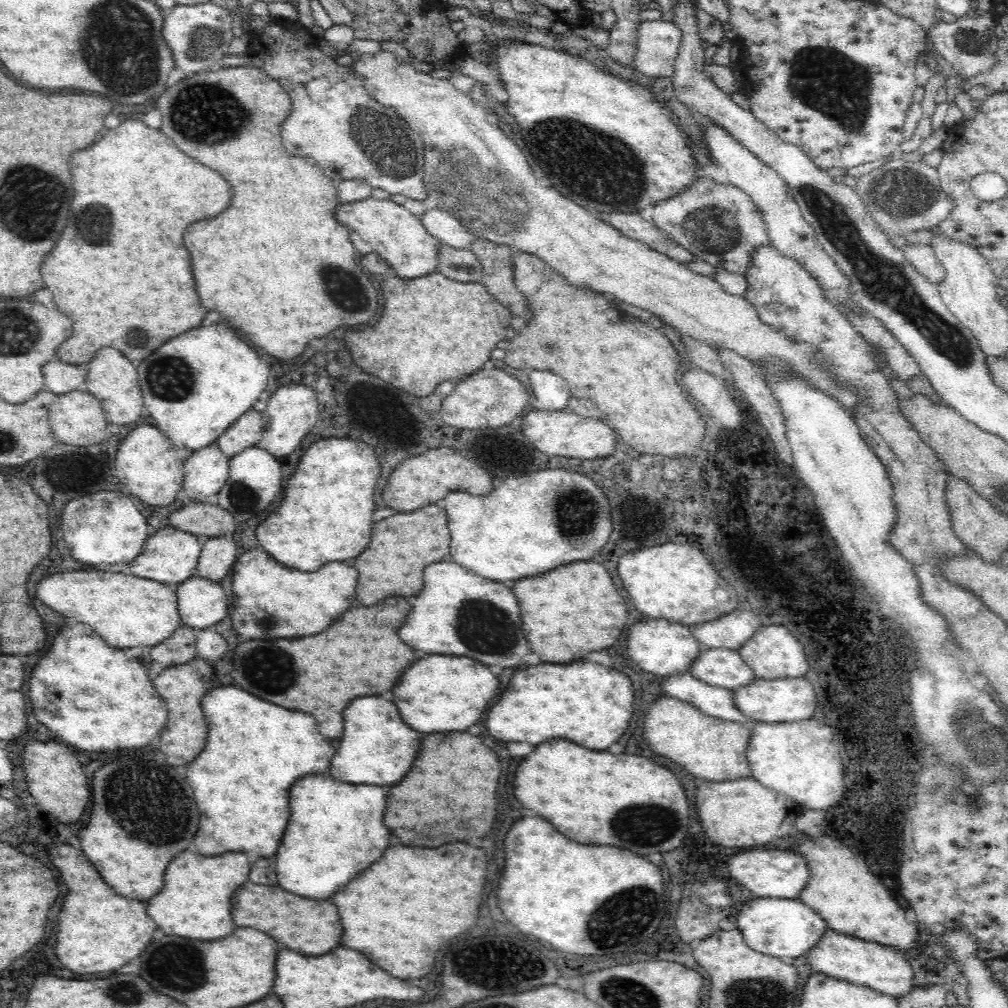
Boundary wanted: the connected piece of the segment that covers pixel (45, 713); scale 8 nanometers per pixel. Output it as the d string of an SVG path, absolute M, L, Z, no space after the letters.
M76 624L72 628L62 628L58 632L50 654L46 654L38 668L34 668L34 676L30 676L30 702L36 718L56 732L70 746L88 750L88 752L114 752L114 750L132 750L148 746L150 740L158 738L166 728L168 708L164 700L152 686L144 666L137 658L126 658L122 650L108 648L106 642L94 634L94 630L86 624Z

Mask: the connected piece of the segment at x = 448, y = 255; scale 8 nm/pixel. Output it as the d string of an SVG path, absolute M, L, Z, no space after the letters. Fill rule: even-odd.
M442 244L439 252L440 268L438 271L450 280L456 282L470 283L481 282L484 267L482 263L468 249L454 249Z

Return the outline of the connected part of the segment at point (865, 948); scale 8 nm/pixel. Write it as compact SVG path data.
M830 928L824 932L822 940L806 954L806 958L813 972L824 974L828 978L843 980L848 984L869 988L884 996L902 998L908 996L915 988L914 969L908 964L904 951L838 934Z

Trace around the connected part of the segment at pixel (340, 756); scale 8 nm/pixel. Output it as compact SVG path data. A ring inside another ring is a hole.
M364 696L354 700L344 714L344 736L328 767L328 774L348 784L396 786L410 772L418 752L420 734L402 720L396 704L378 696Z

